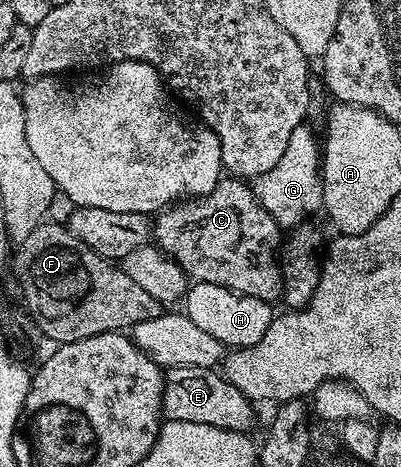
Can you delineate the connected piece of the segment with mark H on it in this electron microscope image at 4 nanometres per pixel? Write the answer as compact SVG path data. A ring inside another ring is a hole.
M191 283L184 297L184 313L207 334L212 334L227 349L251 348L268 334L268 326L274 320L275 309L271 301L245 296L228 290L219 284Z

